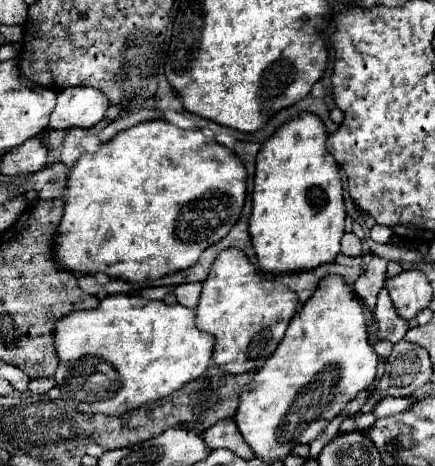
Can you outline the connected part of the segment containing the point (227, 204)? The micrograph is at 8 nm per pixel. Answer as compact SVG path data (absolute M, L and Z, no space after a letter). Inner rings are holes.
M149 120L149 122L141 122L133 128L127 128L123 132L119 132L117 136L113 136L109 142L101 144L97 152L93 154L83 154L69 178L67 178L67 198L65 198L65 214L61 220L61 236L57 238L55 244L55 254L57 260L61 262L63 268L75 272L75 274L97 274L97 272L105 272L111 278L121 278L121 280L129 280L129 282L145 282L145 280L157 280L165 274L177 272L177 270L185 270L189 266L193 266L197 262L197 258L201 256L201 252L219 242L229 230L231 226L239 220L243 204L245 204L245 192L247 192L247 172L245 166L241 162L241 158L229 150L227 146L219 144L215 138L205 136L201 130L181 130L165 120Z

